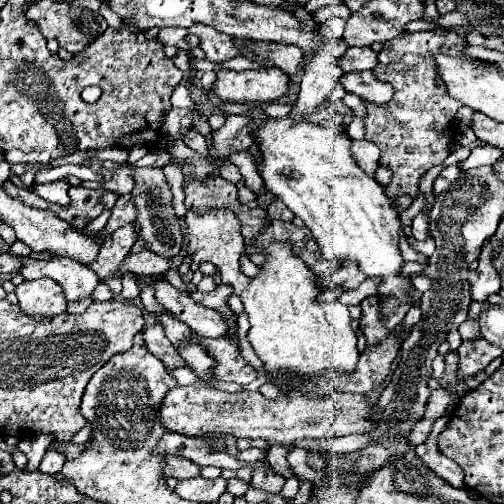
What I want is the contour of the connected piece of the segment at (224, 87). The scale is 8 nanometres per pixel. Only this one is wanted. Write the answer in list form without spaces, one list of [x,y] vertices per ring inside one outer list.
[[[252,69],[252,71],[216,71],[212,91],[222,101],[238,103],[272,103],[288,91],[288,75],[282,69]]]

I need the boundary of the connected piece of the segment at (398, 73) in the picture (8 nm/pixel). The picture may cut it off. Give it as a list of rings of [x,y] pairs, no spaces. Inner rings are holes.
[[[432,29],[432,31],[420,31],[420,33],[402,33],[400,37],[384,43],[384,49],[378,55],[378,65],[374,69],[374,75],[378,77],[378,81],[390,83],[394,87],[394,97],[384,103],[384,105],[376,105],[370,101],[364,101],[366,105],[366,117],[364,117],[364,125],[366,125],[366,141],[372,141],[380,147],[380,165],[388,167],[392,171],[392,181],[386,187],[386,195],[388,199],[394,203],[400,195],[410,195],[412,199],[418,195],[418,181],[420,177],[432,169],[434,165],[442,165],[444,159],[450,153],[450,147],[454,145],[454,133],[450,131],[452,119],[456,119],[456,113],[460,111],[460,101],[452,99],[448,95],[448,91],[444,89],[444,83],[440,81],[440,77],[436,77],[436,53],[446,53],[446,55],[456,55],[462,61],[472,61],[472,65],[490,65],[488,61],[470,57],[464,53],[466,47],[466,39],[462,35],[456,35],[450,29]]]

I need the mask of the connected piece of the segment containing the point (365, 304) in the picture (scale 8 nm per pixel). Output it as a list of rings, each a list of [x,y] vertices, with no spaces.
[[[376,295],[366,297],[360,303],[360,307],[362,307],[360,331],[364,333],[368,345],[378,345],[378,341],[384,341],[384,337],[388,337],[388,333],[394,331],[400,325],[400,321],[404,319],[404,315],[408,311],[408,305],[402,305],[402,307],[396,309],[394,315],[390,315],[386,321],[382,321],[380,313],[378,313],[378,299],[376,299]]]

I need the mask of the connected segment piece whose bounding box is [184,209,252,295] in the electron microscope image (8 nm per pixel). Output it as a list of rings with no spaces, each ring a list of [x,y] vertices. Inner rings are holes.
[[[188,209],[186,219],[186,253],[192,261],[200,263],[200,261],[210,261],[216,267],[222,269],[222,281],[228,281],[234,287],[234,293],[240,295],[246,287],[248,281],[252,281],[250,277],[242,275],[240,271],[240,255],[244,253],[244,237],[240,233],[240,221],[236,215],[230,213],[230,209],[208,209],[202,215],[196,213],[196,209]]]

